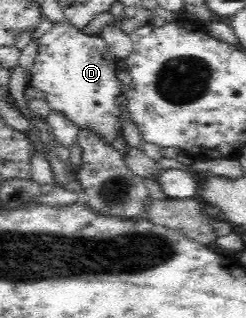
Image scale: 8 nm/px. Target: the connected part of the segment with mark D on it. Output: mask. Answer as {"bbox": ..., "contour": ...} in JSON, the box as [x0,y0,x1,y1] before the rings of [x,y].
{"bbox":[30,21,129,142],"contour":[[[67,21],[53,24],[50,31],[46,32],[37,42],[38,51],[35,62],[31,68],[30,86],[45,92],[44,98],[51,110],[56,110],[65,115],[81,130],[92,130],[105,142],[113,142],[122,133],[123,122],[119,114],[124,107],[121,104],[123,94],[129,86],[123,85],[117,78],[116,56],[109,50],[105,39],[83,33]]]}

